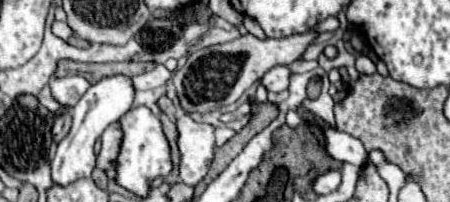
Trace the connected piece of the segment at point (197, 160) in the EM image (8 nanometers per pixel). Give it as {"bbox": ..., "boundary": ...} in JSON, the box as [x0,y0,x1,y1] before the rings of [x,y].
{"bbox":[177,111,215,185],"boundary":[[[180,111],[177,117],[181,167],[179,177],[187,185],[197,185],[209,171],[215,153],[215,135],[211,125],[201,125]]]}

